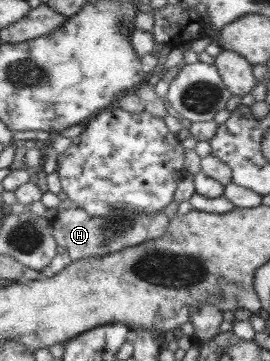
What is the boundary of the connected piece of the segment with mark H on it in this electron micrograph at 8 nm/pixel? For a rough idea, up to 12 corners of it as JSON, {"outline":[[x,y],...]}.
{"outline":[[61,208],[51,221],[57,249],[45,278],[74,261],[157,239],[163,210],[111,210],[95,219]]}

